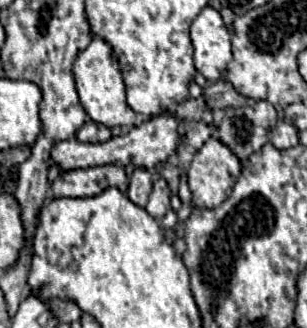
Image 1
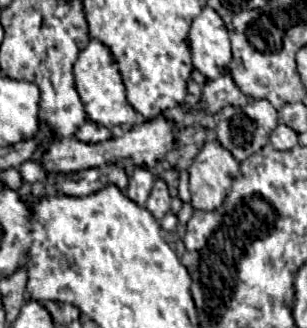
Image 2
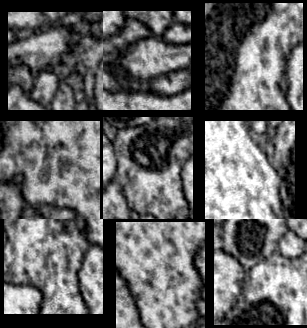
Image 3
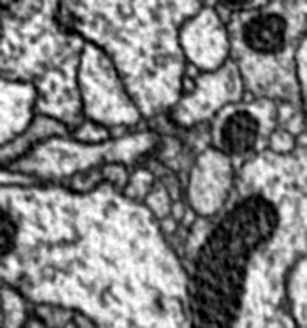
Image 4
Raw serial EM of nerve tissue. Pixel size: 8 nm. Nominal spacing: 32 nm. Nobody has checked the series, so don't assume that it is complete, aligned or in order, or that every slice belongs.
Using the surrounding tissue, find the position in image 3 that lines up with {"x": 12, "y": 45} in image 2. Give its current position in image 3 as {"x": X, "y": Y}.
{"x": 15, "y": 249}

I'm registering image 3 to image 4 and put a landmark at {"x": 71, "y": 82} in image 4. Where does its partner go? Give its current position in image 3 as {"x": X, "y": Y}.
{"x": 74, "y": 286}

